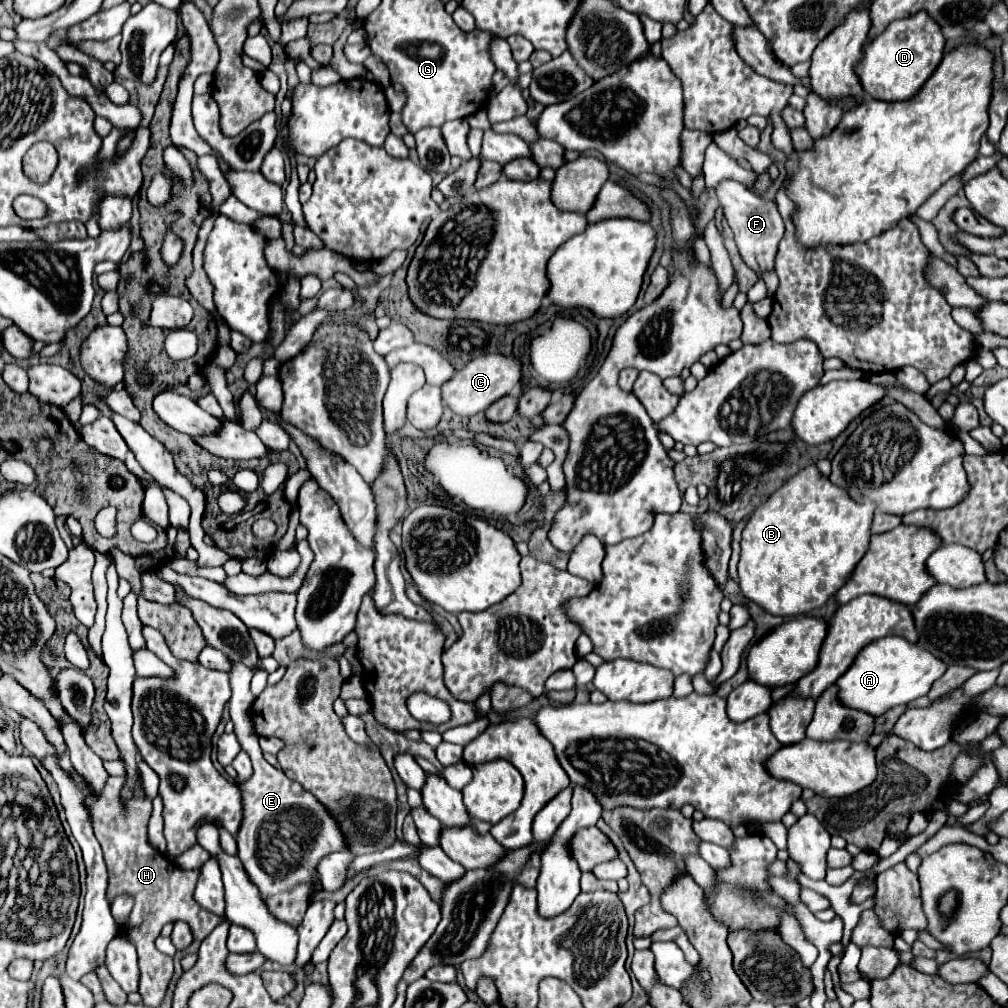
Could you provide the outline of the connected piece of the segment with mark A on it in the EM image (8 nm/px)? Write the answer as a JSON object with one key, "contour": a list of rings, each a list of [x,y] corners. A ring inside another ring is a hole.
{"contour":[[[886,636],[880,640],[874,640],[870,646],[866,646],[854,660],[854,664],[848,668],[846,674],[842,674],[838,678],[838,688],[840,688],[840,700],[856,710],[864,710],[872,716],[880,716],[884,712],[888,712],[890,708],[898,706],[898,704],[908,704],[916,698],[922,698],[930,692],[932,684],[946,672],[946,664],[942,660],[938,660],[936,656],[930,656],[930,652],[926,652],[922,646],[918,644],[910,644],[906,638],[902,636]]]}

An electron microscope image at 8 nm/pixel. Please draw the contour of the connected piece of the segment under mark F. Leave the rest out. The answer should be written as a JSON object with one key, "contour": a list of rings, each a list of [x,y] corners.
{"contour":[[[734,180],[720,182],[716,186],[716,194],[718,194],[720,204],[724,206],[724,218],[728,220],[728,226],[734,232],[734,242],[736,242],[738,252],[740,252],[742,260],[746,262],[746,266],[752,268],[754,272],[758,272],[758,276],[762,276],[760,272],[774,270],[778,242],[784,236],[784,222],[776,208],[776,202],[764,200],[762,196],[758,196],[756,192],[748,190],[744,184],[734,182]]]}

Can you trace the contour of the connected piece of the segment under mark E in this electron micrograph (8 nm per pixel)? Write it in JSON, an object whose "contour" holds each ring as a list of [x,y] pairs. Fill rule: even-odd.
{"contour":[[[242,744],[250,754],[254,774],[248,782],[240,784],[244,796],[244,822],[236,836],[238,840],[238,858],[250,880],[258,886],[262,900],[266,902],[272,916],[290,926],[298,926],[308,908],[308,894],[312,892],[312,874],[320,858],[330,852],[342,852],[346,842],[338,824],[332,820],[328,810],[300,784],[292,782],[282,770],[270,766],[258,744]],[[302,812],[310,820],[302,822]],[[292,820],[292,822],[290,822]]]}

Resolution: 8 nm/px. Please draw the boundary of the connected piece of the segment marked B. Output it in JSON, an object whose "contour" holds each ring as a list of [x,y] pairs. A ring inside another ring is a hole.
{"contour":[[[808,466],[792,476],[780,490],[776,490],[754,514],[742,530],[738,576],[740,590],[772,616],[796,616],[822,608],[852,576],[856,564],[868,550],[870,524],[874,504],[854,502],[842,488],[820,476],[816,466]]]}

